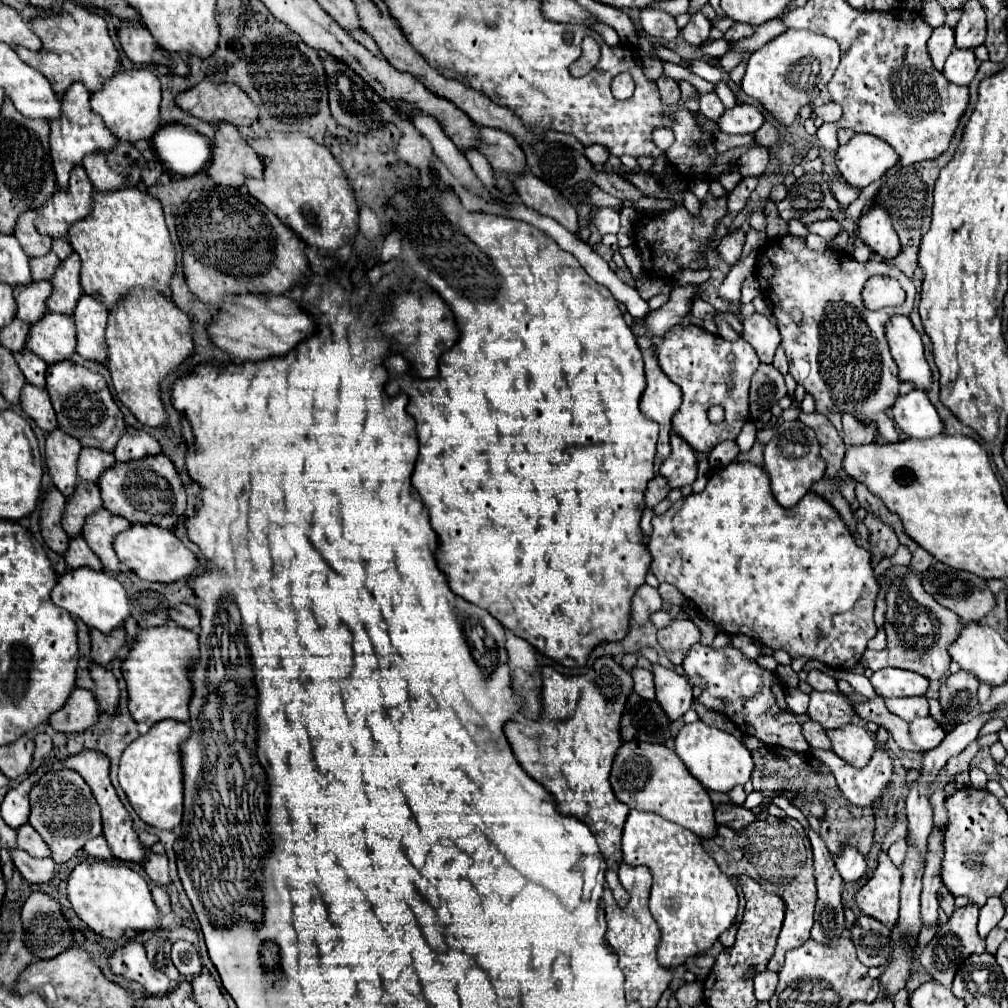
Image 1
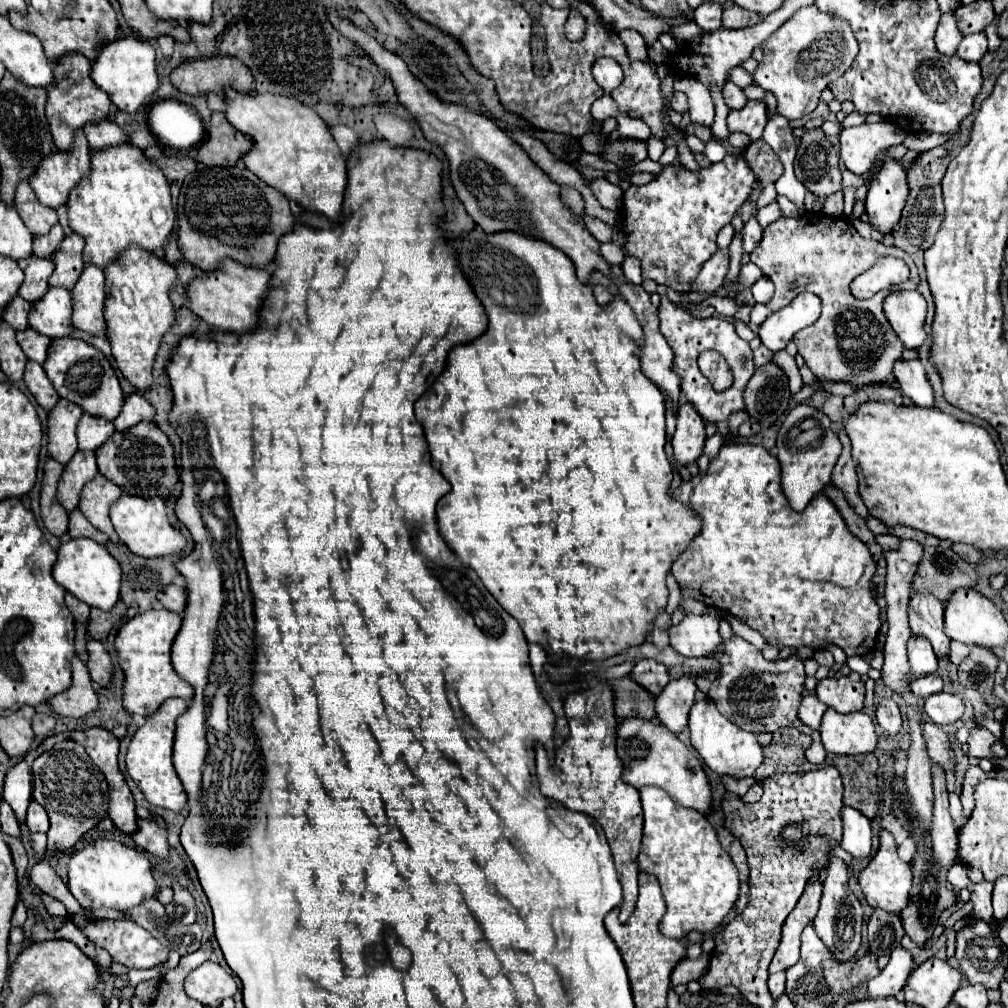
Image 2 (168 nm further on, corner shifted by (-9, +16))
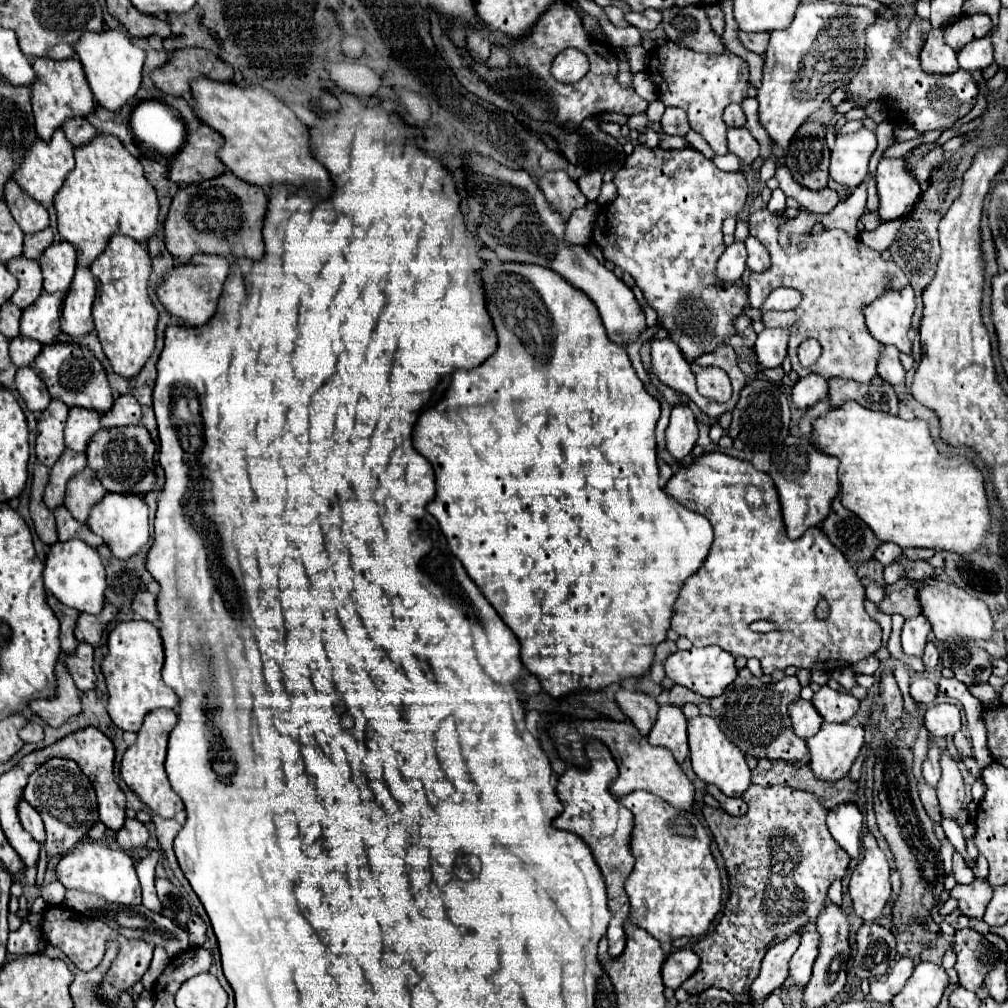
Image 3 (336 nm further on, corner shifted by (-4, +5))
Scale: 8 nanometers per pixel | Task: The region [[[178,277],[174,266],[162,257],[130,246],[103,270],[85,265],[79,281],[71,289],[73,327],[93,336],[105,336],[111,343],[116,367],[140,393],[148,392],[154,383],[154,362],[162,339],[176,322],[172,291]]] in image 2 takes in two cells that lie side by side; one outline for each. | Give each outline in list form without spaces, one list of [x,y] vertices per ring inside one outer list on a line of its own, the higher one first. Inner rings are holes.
[[[130,246],[105,268],[105,320],[106,337],[111,343],[116,367],[140,393],[148,392],[154,383],[154,362],[162,339],[176,322],[172,291],[177,288],[178,277],[174,266],[162,257]]]
[[[94,264],[85,265],[79,281],[71,289],[73,300],[73,327],[93,336],[105,336],[106,278],[103,270]]]

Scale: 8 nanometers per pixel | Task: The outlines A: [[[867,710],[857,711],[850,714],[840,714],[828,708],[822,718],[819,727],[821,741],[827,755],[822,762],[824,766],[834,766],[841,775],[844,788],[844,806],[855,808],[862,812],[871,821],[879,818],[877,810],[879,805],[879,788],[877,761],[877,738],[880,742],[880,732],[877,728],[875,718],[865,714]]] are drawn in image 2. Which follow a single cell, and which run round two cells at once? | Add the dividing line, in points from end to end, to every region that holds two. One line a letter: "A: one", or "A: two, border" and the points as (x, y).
A: two, border (827, 753), (851, 754), (874, 753)

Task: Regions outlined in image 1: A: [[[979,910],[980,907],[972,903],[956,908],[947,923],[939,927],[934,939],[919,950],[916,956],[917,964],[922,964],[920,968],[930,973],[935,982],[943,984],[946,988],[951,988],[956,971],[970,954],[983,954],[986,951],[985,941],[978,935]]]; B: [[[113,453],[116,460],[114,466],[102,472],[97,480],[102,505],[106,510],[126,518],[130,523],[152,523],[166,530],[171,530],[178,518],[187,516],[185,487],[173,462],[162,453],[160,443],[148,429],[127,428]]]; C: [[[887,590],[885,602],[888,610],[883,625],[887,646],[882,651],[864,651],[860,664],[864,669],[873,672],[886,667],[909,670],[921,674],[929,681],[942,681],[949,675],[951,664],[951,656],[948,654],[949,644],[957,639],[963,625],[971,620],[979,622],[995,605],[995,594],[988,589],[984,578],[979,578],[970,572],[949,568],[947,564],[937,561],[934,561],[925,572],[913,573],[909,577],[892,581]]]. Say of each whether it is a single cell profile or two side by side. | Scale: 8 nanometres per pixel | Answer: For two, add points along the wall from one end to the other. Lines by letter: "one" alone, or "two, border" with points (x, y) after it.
A: one
B: two, border (161, 453), (145, 455), (127, 461), (116, 461)
C: two, border (920, 574), (919, 577), (923, 588), (942, 606), (951, 610), (963, 624)

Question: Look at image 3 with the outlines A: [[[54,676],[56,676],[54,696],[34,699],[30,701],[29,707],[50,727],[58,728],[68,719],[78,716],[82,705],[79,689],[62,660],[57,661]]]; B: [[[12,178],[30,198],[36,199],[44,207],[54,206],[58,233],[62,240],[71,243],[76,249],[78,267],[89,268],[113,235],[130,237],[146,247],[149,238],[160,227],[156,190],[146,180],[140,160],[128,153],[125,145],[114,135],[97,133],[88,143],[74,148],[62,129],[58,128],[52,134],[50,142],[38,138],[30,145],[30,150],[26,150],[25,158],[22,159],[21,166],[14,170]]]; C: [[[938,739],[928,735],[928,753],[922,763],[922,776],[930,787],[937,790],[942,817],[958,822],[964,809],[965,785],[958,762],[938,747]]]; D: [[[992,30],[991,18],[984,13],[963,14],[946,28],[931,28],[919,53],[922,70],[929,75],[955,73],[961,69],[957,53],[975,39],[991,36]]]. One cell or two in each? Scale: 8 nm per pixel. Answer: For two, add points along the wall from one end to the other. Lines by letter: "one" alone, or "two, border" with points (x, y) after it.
A: one
B: two, border (74, 148), (74, 166), (65, 176), (62, 185), (53, 197), (53, 204)
C: two, border (944, 751), (938, 760), (940, 777), (936, 785), (937, 789)
D: two, border (943, 29), (944, 41), (956, 53)

